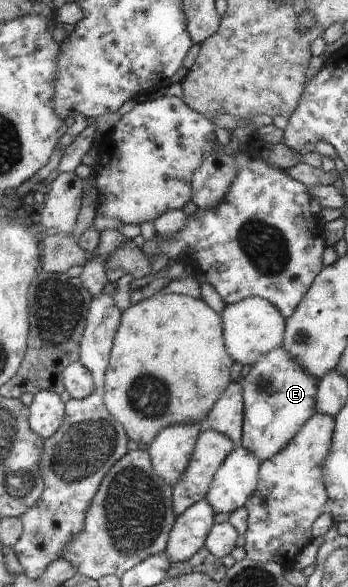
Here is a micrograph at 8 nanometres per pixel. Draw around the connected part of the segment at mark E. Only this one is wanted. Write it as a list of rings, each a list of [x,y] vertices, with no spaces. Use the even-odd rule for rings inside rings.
[[[282,346],[251,365],[242,388],[244,417],[240,445],[253,452],[260,463],[279,454],[316,413],[317,380],[307,374]]]

